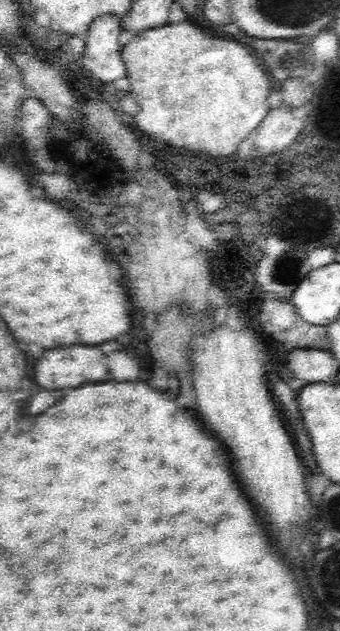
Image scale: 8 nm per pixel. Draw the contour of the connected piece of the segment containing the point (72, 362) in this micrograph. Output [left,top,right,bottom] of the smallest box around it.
[34,346,108,390]

